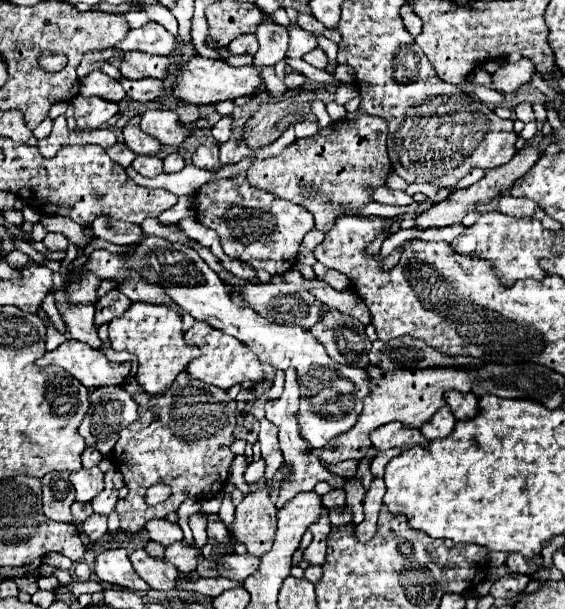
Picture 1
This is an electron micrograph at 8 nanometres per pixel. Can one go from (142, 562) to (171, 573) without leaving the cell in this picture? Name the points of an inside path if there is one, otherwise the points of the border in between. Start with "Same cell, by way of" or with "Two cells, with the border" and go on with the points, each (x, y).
Same cell, by way of (157, 567)

